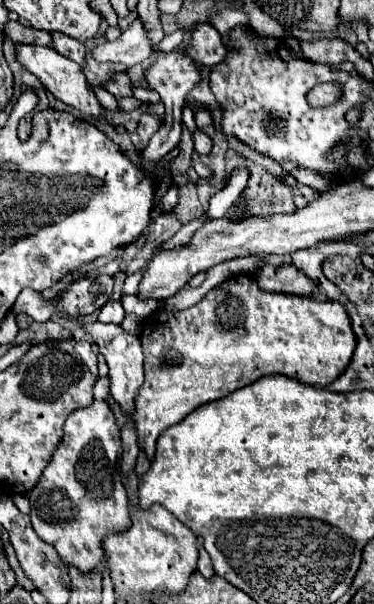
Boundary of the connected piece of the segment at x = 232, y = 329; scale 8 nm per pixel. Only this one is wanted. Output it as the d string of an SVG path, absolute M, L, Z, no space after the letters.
M251 273L229 277L225 283L209 291L203 301L189 309L155 311L145 319L139 339L145 355L145 383L143 389L139 389L139 397L135 397L135 427L139 429L139 447L145 449L149 459L155 455L155 441L159 433L179 423L203 403L221 399L265 375L277 373L307 385L327 387L347 369L357 345L351 319L341 303L265 291Z

